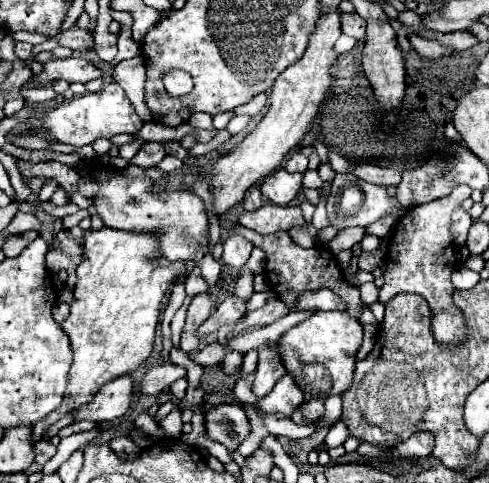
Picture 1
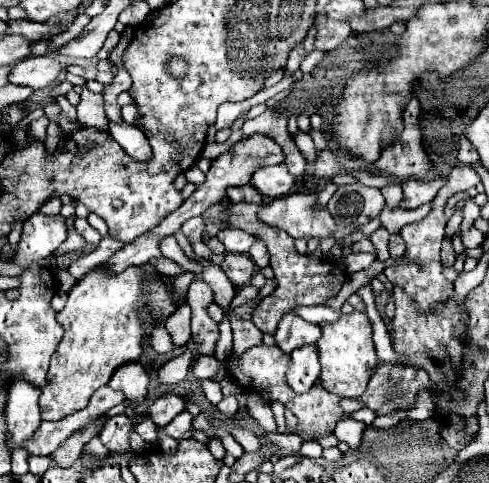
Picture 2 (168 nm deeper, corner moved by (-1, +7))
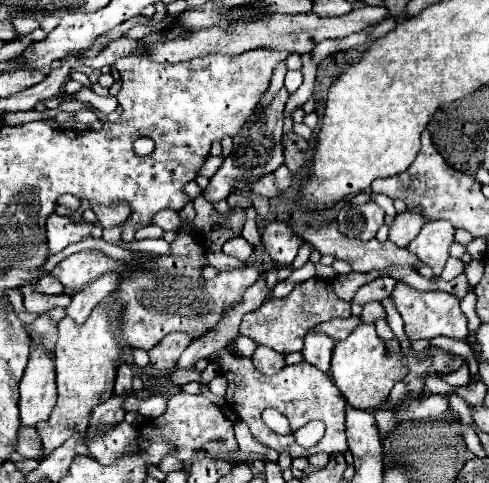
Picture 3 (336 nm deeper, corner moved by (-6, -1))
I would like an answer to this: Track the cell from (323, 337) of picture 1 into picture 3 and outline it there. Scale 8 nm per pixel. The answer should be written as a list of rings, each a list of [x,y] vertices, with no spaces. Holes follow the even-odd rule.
[[[373,324],[357,326],[349,338],[337,340],[331,358],[331,378],[339,392],[345,396],[349,406],[361,410],[373,410],[383,404],[391,388],[407,376],[407,366],[403,364],[401,354],[389,354],[385,342],[377,336]]]

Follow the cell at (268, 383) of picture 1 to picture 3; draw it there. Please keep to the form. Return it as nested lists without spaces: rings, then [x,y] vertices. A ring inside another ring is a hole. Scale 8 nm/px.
[[[351,316],[347,320],[329,320],[329,322],[323,322],[323,324],[317,324],[315,328],[311,328],[311,332],[321,332],[321,334],[327,334],[331,336],[333,340],[343,340],[351,334],[351,330],[361,324],[357,316]]]

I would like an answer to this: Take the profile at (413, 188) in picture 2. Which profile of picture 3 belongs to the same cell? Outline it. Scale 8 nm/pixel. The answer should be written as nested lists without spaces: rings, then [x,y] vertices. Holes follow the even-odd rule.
[[[407,208],[405,212],[397,214],[395,222],[389,228],[389,240],[397,246],[407,246],[411,240],[417,238],[419,230],[425,224],[425,216],[421,208]]]

